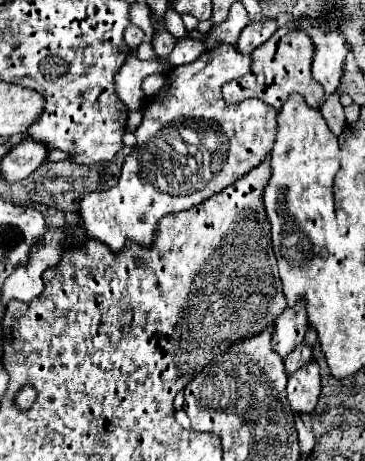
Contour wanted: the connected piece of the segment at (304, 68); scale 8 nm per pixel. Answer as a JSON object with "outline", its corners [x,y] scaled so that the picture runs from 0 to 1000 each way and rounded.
{"outline":[[[792,46],[781,59],[759,63],[753,76],[737,85],[737,93],[721,93],[715,102],[704,102],[704,111],[688,115],[693,137],[688,137],[682,158],[616,180],[616,189],[611,189],[616,219],[655,223],[655,219],[704,210],[704,215],[748,228],[753,236],[764,236],[775,228],[775,219],[792,210],[792,202],[819,202],[836,210],[836,219],[852,232],[874,232],[885,223],[890,202],[879,197],[879,184],[868,176],[858,176],[858,167],[852,167],[863,98],[836,67],[797,63],[792,54],[808,54],[808,50]]]}

